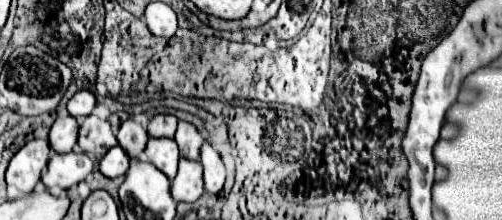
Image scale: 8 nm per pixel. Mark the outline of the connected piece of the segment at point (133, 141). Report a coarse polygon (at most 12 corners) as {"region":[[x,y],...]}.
{"region":[[133,118],[117,132],[117,142],[131,160],[143,154],[147,130]]}

